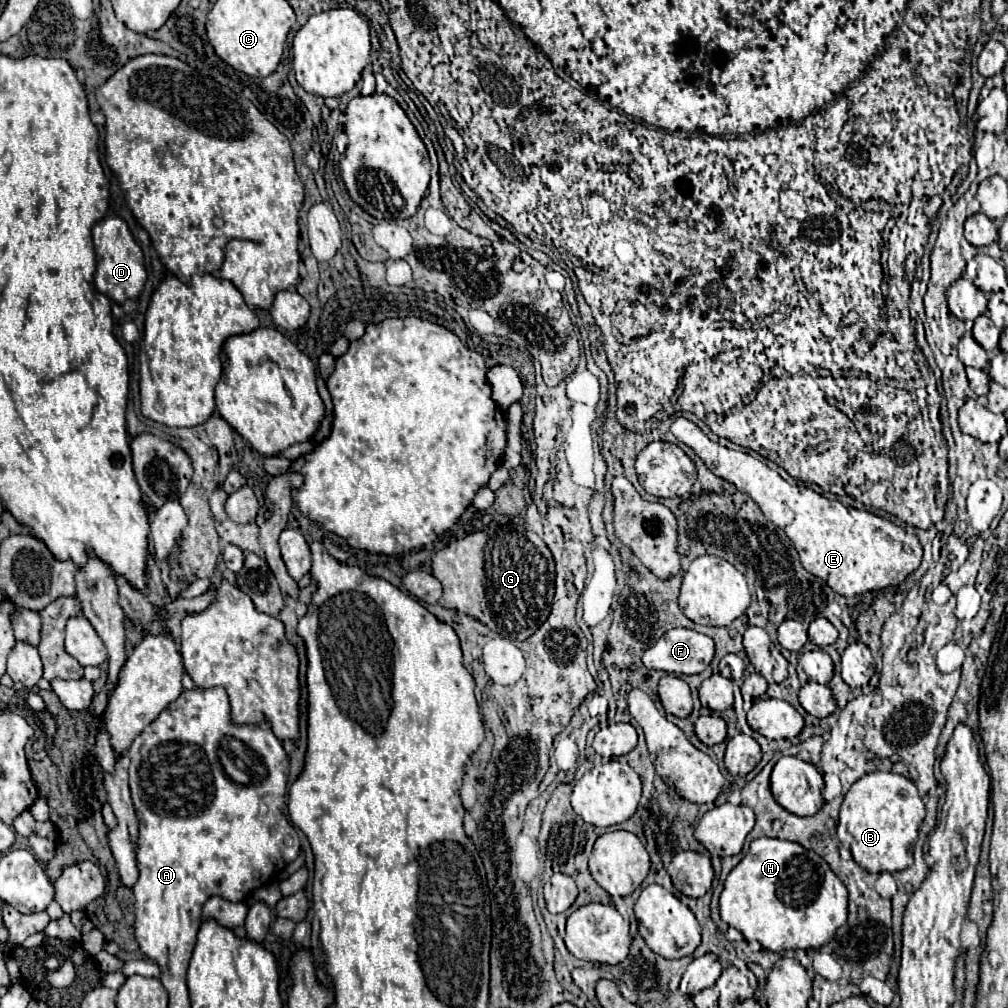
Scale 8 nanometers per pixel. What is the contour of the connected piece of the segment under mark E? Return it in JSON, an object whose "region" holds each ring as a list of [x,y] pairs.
{"region":[[[677,418],[671,424],[671,432],[679,442],[691,446],[715,476],[735,484],[739,492],[749,494],[765,518],[783,528],[791,538],[803,568],[821,578],[837,594],[849,598],[897,586],[921,564],[923,548],[917,536],[907,534],[905,528],[867,510],[849,508],[839,500],[829,500],[803,484],[789,484],[765,462],[745,450],[733,450],[709,440],[705,432],[687,418]]]}

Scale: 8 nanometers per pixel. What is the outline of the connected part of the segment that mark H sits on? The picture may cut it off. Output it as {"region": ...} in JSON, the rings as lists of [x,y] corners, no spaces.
{"region":[[[757,838],[751,842],[745,858],[731,870],[719,898],[721,920],[737,928],[747,942],[757,940],[769,952],[821,948],[847,922],[847,888],[833,874],[829,864],[801,844],[779,838]]]}

